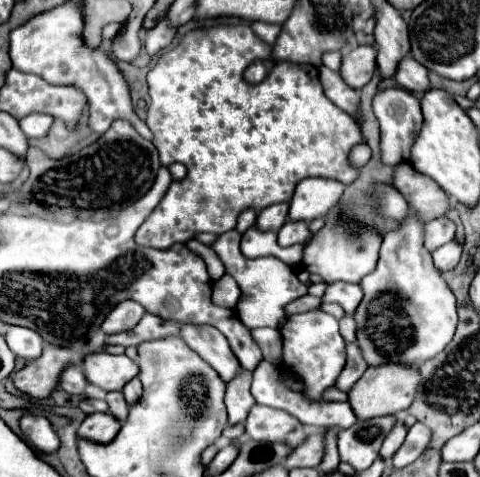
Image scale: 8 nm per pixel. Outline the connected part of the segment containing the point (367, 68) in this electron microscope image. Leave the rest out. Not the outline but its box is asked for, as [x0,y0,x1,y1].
[341,45,375,89]

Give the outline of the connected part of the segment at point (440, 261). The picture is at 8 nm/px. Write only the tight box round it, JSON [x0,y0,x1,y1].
[433,241,461,271]

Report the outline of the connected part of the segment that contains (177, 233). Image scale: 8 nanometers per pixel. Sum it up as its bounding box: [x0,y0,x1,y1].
[135,25,363,249]

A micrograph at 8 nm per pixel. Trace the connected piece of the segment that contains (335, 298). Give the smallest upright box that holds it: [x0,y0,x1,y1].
[323,283,363,315]

